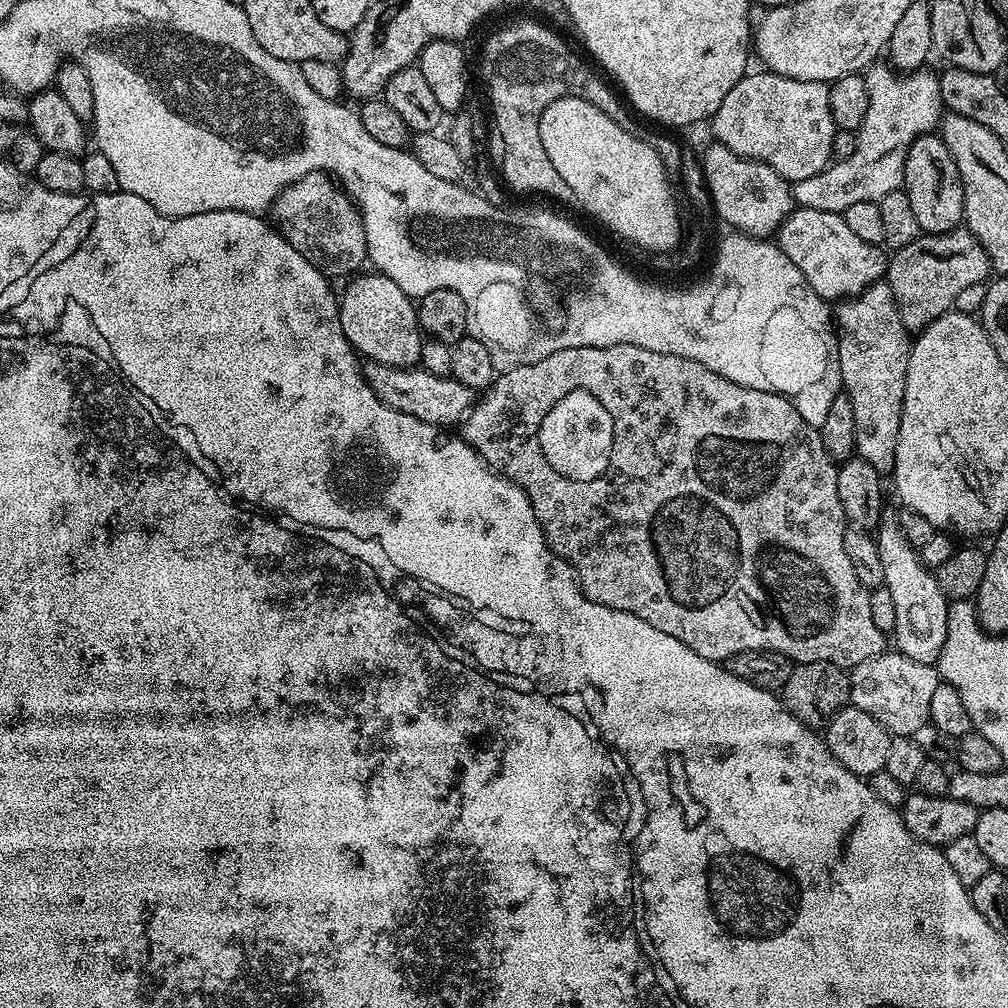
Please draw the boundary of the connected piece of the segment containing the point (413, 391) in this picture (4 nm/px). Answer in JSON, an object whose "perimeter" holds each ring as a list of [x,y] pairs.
{"perimeter":[[[365,359],[362,364],[364,380],[374,390],[374,394],[386,406],[398,410],[402,414],[410,414],[436,428],[451,429],[451,424],[459,425],[464,417],[472,411],[474,403],[473,389],[462,386],[462,382],[453,376],[439,376],[430,374],[422,367],[399,368],[386,366],[382,362]]]}

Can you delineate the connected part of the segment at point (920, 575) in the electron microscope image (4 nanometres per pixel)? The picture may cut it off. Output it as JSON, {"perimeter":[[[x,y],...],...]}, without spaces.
{"perimeter":[[[881,515],[874,535],[878,554],[882,554],[884,587],[890,590],[890,599],[894,602],[895,647],[906,658],[914,658],[914,662],[935,665],[946,642],[946,618],[950,601],[940,589],[940,581],[933,569],[925,566],[910,538],[902,534],[899,519],[895,515],[888,515]]]}

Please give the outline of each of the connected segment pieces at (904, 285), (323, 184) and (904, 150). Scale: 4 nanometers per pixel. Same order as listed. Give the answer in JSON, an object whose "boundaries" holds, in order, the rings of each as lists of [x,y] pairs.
{"boundaries":[[[[959,228],[941,235],[922,234],[910,245],[895,249],[888,261],[886,283],[894,294],[898,314],[909,333],[919,334],[939,316],[953,311],[961,290],[984,284],[989,279],[988,272],[992,271],[986,250],[968,229]]],[[[323,171],[311,172],[283,188],[272,202],[270,220],[298,254],[330,278],[347,277],[367,261],[368,247],[360,209],[343,187]]],[[[876,62],[863,73],[866,82],[866,91],[870,93],[870,106],[866,110],[866,122],[862,122],[859,132],[856,133],[857,146],[854,154],[845,160],[829,163],[814,178],[795,181],[791,185],[792,199],[799,207],[810,210],[826,210],[843,214],[854,202],[879,202],[886,198],[886,194],[901,191],[904,183],[904,167],[908,157],[908,148],[919,136],[926,136],[937,131],[945,111],[940,97],[940,78],[934,71],[917,70],[901,74],[887,63]]]]}

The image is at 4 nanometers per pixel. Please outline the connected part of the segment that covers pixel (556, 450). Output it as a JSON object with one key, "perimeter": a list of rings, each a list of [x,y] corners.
{"perimeter":[[[566,400],[566,404],[562,404],[562,408],[554,410],[546,418],[544,428],[542,428],[542,446],[544,446],[550,462],[560,472],[574,476],[574,478],[592,478],[604,468],[606,458],[608,458],[610,418],[594,402],[590,402],[588,408],[574,408],[570,402],[572,400]]]}

